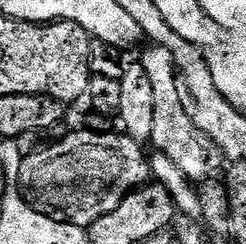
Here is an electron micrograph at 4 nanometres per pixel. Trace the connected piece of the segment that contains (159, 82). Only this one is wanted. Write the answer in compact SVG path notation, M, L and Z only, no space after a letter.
M149 45L147 49L138 58L138 64L146 68L150 84L154 87L154 132L151 145L156 146L159 153L168 156L193 184L217 177L225 169L226 159L218 144L214 144L214 140L210 140L210 136L206 136L206 132L199 130L194 120L190 120L180 99L182 87L176 73L174 56L170 56L170 52L166 52L166 48L161 46Z

